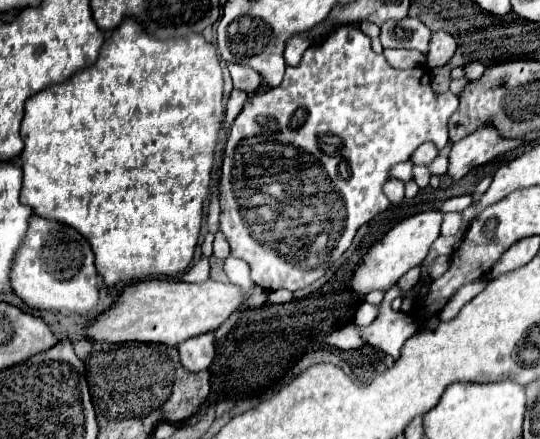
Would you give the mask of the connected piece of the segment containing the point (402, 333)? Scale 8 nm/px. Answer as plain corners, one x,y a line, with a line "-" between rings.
395,284
385,294
379,314
372,324
365,327
359,326
359,330
367,344
387,352
395,360
399,360
405,340
411,338
419,330
419,326
417,326
412,316
402,311
395,312
391,309
390,304
396,298
413,298
413,293
413,288
403,293
401,288
397,288
397,284

